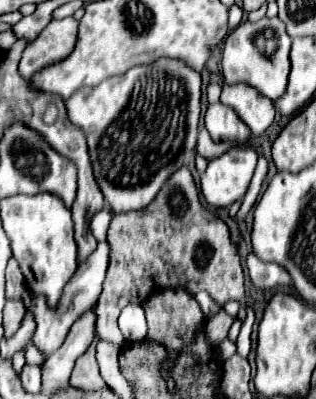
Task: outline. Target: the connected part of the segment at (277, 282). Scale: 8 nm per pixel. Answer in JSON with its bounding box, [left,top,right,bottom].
[247,255,291,289]

